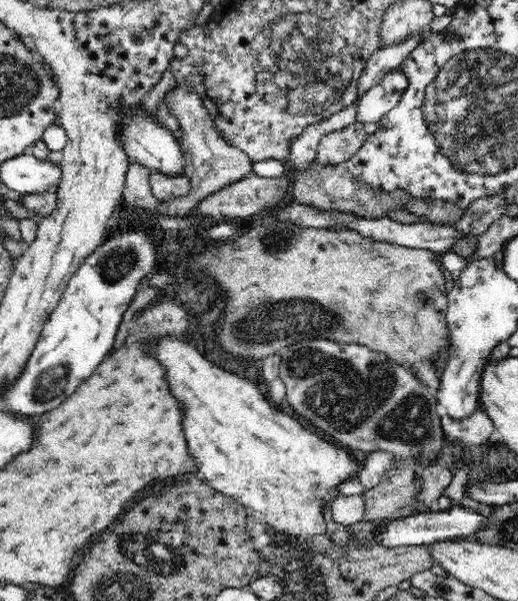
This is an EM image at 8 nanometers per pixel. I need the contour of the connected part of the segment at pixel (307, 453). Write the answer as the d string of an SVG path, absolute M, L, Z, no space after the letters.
M166 338L166 343L162 343L162 359L166 359L166 367L170 367L170 375L174 375L174 391L178 391L182 399L190 399L186 435L190 435L190 447L198 451L196 472L208 485L257 514L266 524L272 525L281 538L326 534L322 501L336 497L338 483L356 477L358 463L344 449L300 427L290 415L278 413L270 399L262 399L257 384L214 367L194 347L186 347L178 338Z

